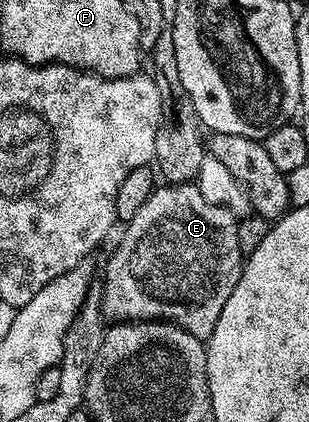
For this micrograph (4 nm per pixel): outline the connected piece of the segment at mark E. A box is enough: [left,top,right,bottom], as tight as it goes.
[104,180,246,340]

